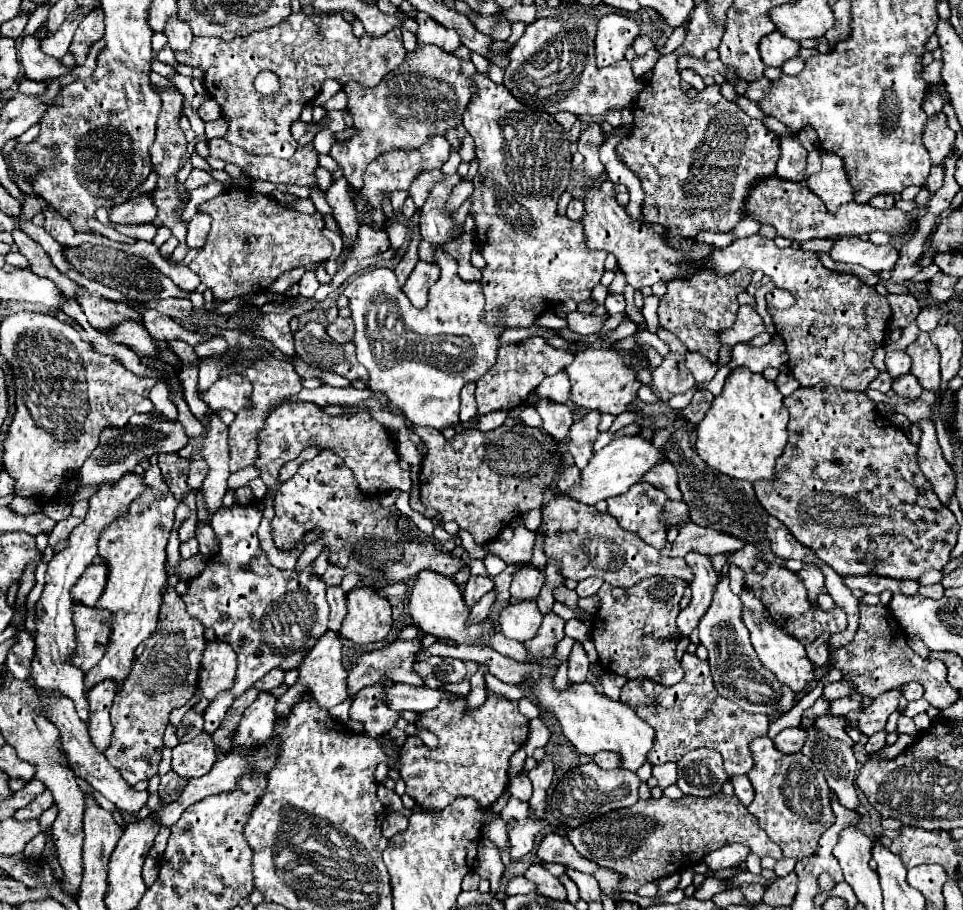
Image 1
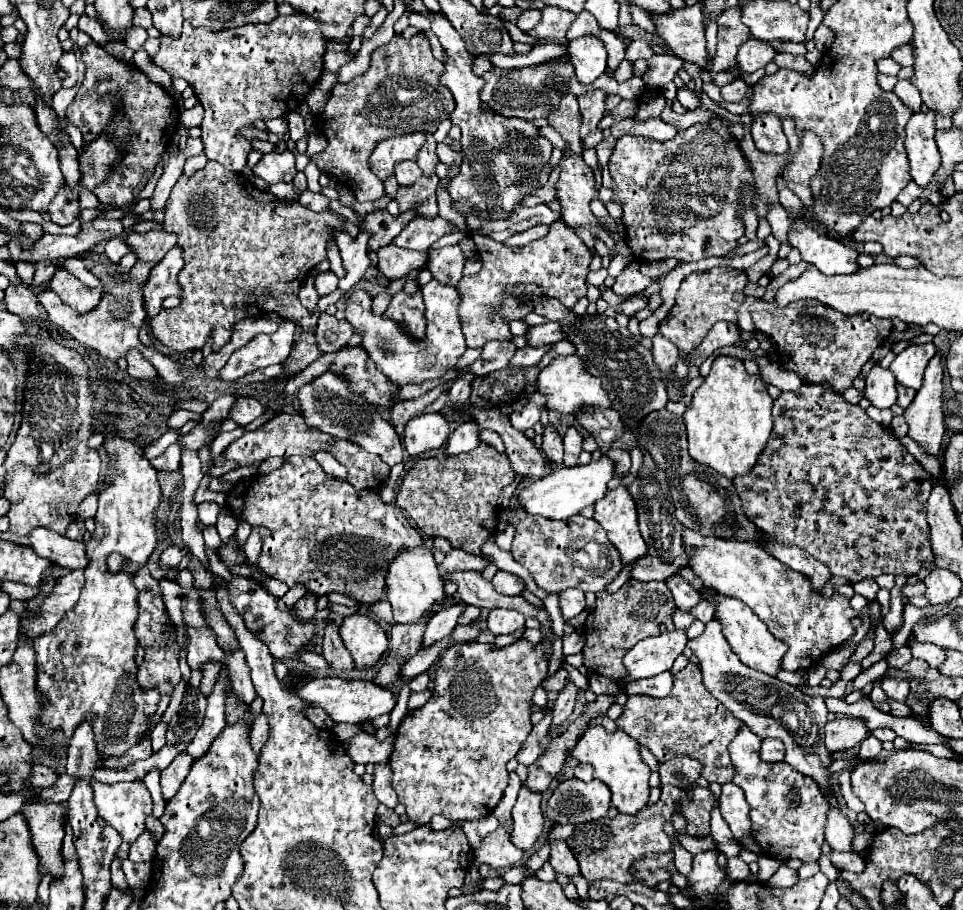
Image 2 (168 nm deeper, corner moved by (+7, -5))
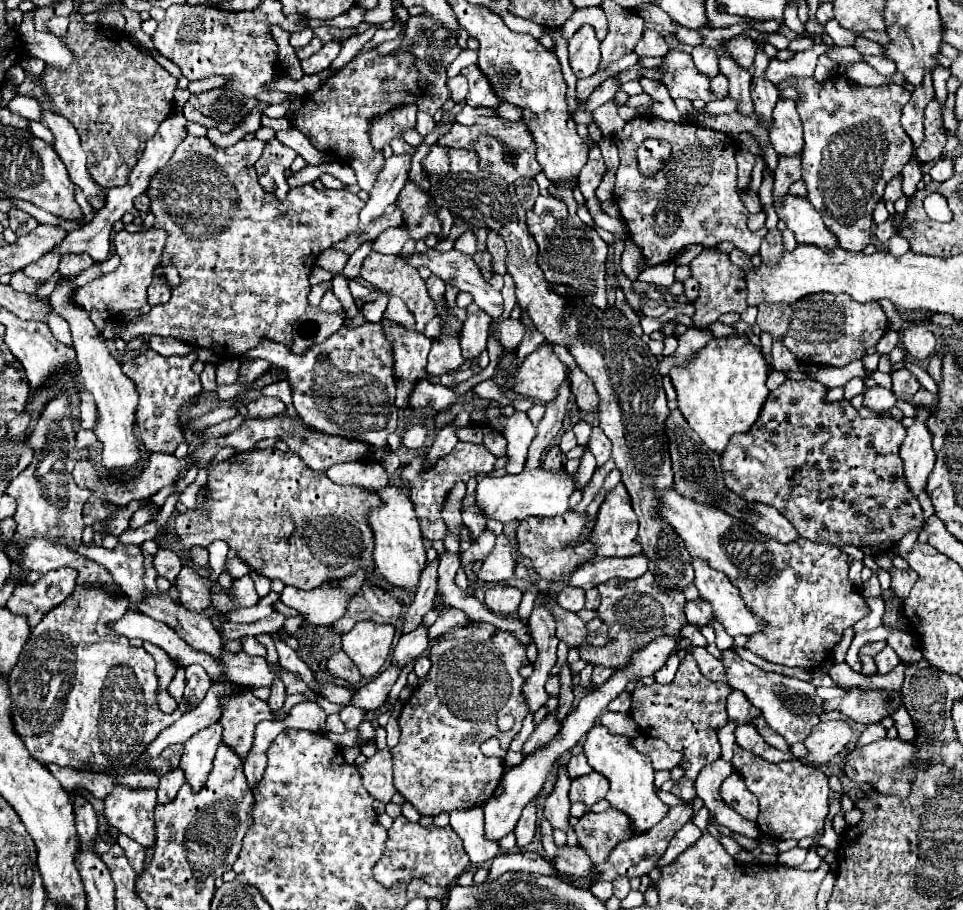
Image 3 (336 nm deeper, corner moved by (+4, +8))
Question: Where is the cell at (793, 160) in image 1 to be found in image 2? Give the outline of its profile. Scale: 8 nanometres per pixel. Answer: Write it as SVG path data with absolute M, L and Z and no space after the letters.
M759 114L751 128L757 150L767 154L785 154L789 150L787 136L783 134L781 120L775 114Z

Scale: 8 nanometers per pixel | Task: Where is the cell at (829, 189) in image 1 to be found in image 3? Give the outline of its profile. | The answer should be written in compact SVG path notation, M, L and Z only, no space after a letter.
M778 99L772 113L772 127L768 129L768 135L778 155L794 155L802 151L802 123L794 101Z

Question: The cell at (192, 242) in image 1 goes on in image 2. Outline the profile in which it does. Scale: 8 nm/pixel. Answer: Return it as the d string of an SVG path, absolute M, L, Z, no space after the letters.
M173 246L167 252L165 260L161 260L161 264L157 264L157 268L153 268L153 272L149 276L149 284L145 286L145 306L147 306L149 318L159 314L161 302L167 296L181 296L177 274L183 266L185 266L185 260L181 256L181 248Z

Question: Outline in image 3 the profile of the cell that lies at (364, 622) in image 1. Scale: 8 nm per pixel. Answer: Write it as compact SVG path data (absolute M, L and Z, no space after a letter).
M362 621L350 633L342 635L342 649L356 663L362 677L374 677L386 663L394 633L392 625Z

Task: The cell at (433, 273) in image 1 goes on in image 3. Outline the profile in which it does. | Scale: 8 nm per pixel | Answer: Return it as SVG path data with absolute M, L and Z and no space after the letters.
M382 319L382 325L384 329L388 331L388 337L392 339L394 343L394 371L396 371L396 387L398 387L398 395L396 395L396 409L398 411L404 411L408 409L408 393L412 393L412 387L420 381L420 379L426 379L428 373L426 373L426 357L428 357L428 351L432 347L432 339L428 339L424 333L418 333L418 331L410 331L410 329L404 329L402 325L398 323L392 323L388 319Z

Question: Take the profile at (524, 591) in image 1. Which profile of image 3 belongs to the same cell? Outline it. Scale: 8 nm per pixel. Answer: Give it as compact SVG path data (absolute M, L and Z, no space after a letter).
M506 535L496 537L492 553L482 561L482 567L476 571L476 577L486 583L504 583L514 577L514 551Z

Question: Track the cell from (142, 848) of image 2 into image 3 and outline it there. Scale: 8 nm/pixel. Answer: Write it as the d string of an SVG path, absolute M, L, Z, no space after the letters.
M126 835L118 837L118 845L124 849L126 859L130 863L130 867L136 871L136 875L140 875L144 871L144 859L146 859L146 851L142 845L136 845L132 839L128 839Z

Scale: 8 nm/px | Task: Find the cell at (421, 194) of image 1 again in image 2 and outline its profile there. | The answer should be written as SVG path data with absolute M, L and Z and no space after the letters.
M401 162L395 166L395 178L399 186L411 186L421 176L417 162Z

